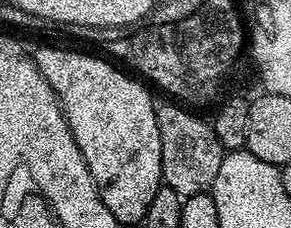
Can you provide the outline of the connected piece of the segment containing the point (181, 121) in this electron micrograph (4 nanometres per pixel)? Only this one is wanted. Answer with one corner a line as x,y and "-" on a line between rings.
176,101
156,103
156,120
158,121
158,145
162,149
160,173
163,186
174,189
181,197
203,195
211,192
214,177
218,177
218,165
225,157
224,146
212,131
207,118
199,119
195,110

